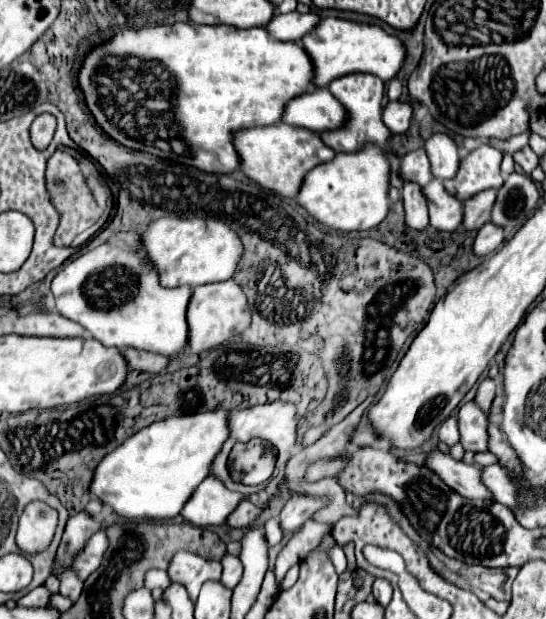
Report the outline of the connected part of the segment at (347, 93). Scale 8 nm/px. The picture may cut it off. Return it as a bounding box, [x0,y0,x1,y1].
[324,72,390,152]

